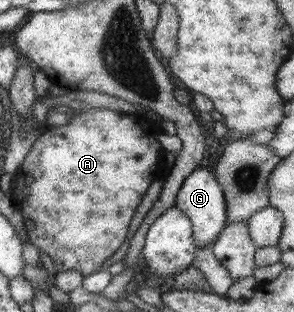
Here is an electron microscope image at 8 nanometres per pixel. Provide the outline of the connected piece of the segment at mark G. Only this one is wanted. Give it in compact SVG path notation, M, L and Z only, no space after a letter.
M194 168L184 178L182 186L178 188L176 198L174 198L174 206L178 207L190 220L192 238L194 238L197 248L213 243L219 232L225 227L226 205L223 198L222 189L214 174L204 168Z

